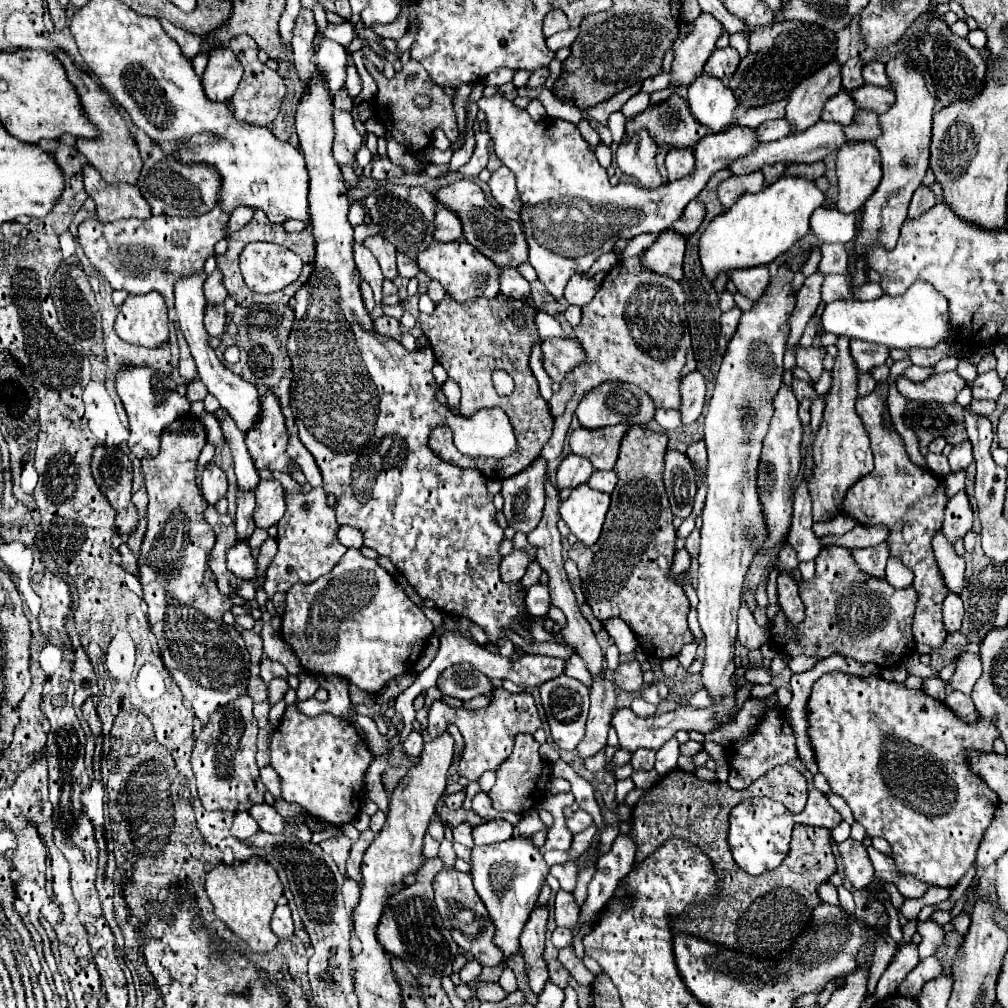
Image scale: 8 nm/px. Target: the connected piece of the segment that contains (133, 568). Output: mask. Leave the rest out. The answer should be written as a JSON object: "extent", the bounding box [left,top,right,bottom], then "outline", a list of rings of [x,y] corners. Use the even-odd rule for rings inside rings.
{"extent":[118,544,138,574],"outline":[[[122,544],[118,548],[120,556],[122,556],[122,568],[128,570],[130,574],[138,574],[138,564],[136,564],[136,556],[132,554],[132,550],[128,548],[128,544]]]}

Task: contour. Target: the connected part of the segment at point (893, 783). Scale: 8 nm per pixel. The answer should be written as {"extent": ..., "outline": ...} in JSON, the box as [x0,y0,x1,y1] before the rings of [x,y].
{"extent":[808,672,1000,888],"outline":[[[828,672],[814,682],[812,694],[808,700],[808,738],[810,738],[810,744],[814,748],[818,772],[826,776],[826,780],[830,784],[830,792],[840,794],[848,802],[856,822],[860,822],[866,828],[868,836],[882,836],[884,840],[890,842],[896,866],[904,874],[910,874],[910,876],[914,876],[914,878],[918,878],[930,886],[944,886],[944,888],[956,886],[958,880],[966,874],[966,870],[976,860],[976,850],[980,846],[980,840],[982,840],[984,832],[988,830],[988,826],[992,824],[994,812],[998,808],[998,796],[994,790],[988,788],[988,784],[980,776],[976,776],[970,770],[966,756],[968,756],[968,750],[984,750],[984,752],[994,750],[994,740],[998,736],[1000,736],[1000,732],[996,728],[996,720],[988,720],[988,718],[978,716],[978,720],[974,724],[968,724],[968,722],[960,720],[948,706],[944,706],[944,702],[928,696],[926,692],[910,690],[900,682],[886,682],[880,676],[858,678],[858,676],[850,676],[844,672]]]}

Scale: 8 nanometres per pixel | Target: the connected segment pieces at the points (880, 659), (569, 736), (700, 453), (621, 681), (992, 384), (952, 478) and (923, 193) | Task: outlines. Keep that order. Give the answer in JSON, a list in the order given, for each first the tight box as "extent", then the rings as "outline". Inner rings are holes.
[{"extent":[770,546,918,668],"outline":[[[824,546],[820,554],[816,556],[814,578],[810,582],[798,582],[798,586],[802,592],[802,602],[806,606],[806,618],[796,628],[794,636],[791,637],[788,634],[786,618],[780,608],[778,608],[778,616],[774,616],[774,620],[770,622],[770,638],[774,646],[782,648],[788,656],[804,654],[804,656],[822,660],[832,654],[840,654],[840,656],[854,658],[856,662],[862,662],[862,664],[874,662],[880,668],[888,668],[888,666],[898,666],[902,658],[908,656],[916,648],[916,642],[912,636],[912,616],[914,616],[916,600],[918,600],[916,590],[912,586],[898,590],[898,588],[892,588],[886,578],[866,576],[866,572],[862,572],[858,564],[854,562],[850,548]]]},{"extent":[540,674,590,750],"outline":[[[562,674],[562,676],[542,684],[540,696],[542,696],[542,704],[544,704],[544,710],[546,710],[546,718],[548,718],[554,742],[562,750],[574,750],[584,736],[584,724],[586,724],[588,704],[590,704],[590,690],[582,682]]]},{"extent":[686,440,706,474],"outline":[[[702,440],[690,444],[690,448],[686,450],[686,456],[692,460],[696,470],[704,474],[704,468],[706,468],[706,444]]]},{"extent":[604,660,644,692],"outline":[[[636,660],[618,664],[618,668],[615,671],[606,669],[604,676],[618,688],[626,690],[626,692],[636,692],[644,684],[642,682],[642,670],[640,670],[640,664]]]},{"extent":[972,370,1004,400],"outline":[[[996,370],[986,374],[978,374],[972,382],[972,396],[974,400],[996,400],[1004,388],[1004,382],[998,378]]]},{"extent":[944,472,966,498],"outline":[[[958,472],[958,474],[948,474],[944,478],[944,486],[946,486],[946,498],[952,498],[954,494],[958,494],[964,488],[964,478],[966,472]]]},{"extent":[908,186,936,220],"outline":[[[920,186],[914,196],[912,196],[912,202],[910,202],[910,208],[908,208],[908,220],[916,220],[920,218],[926,210],[930,210],[932,206],[936,204],[936,198],[934,194],[930,192],[930,188],[924,188]]]}]

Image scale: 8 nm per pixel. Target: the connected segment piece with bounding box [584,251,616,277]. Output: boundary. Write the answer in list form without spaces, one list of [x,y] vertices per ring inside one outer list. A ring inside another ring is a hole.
[[[613,251],[602,254],[602,256],[600,256],[600,258],[592,265],[592,267],[584,274],[588,277],[593,277],[600,271],[608,273],[610,269],[615,266],[613,265],[615,262],[616,258],[613,256]]]

